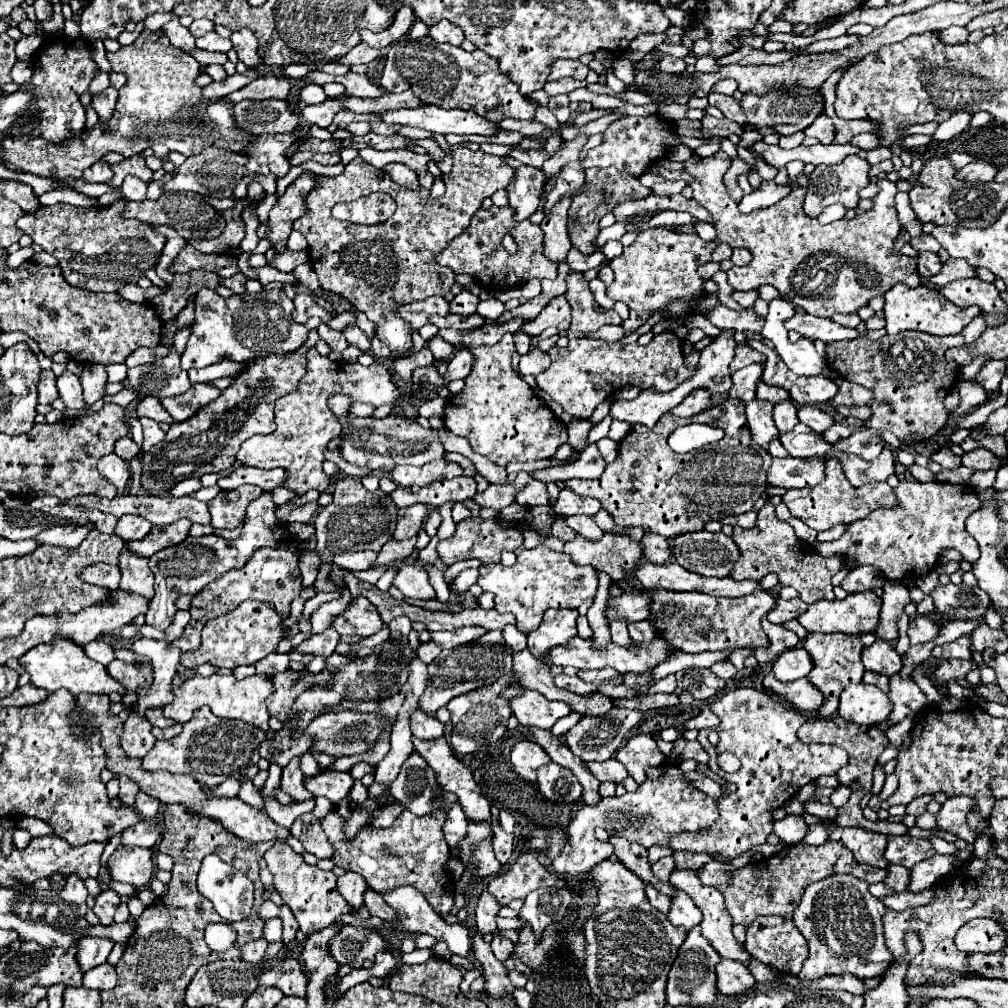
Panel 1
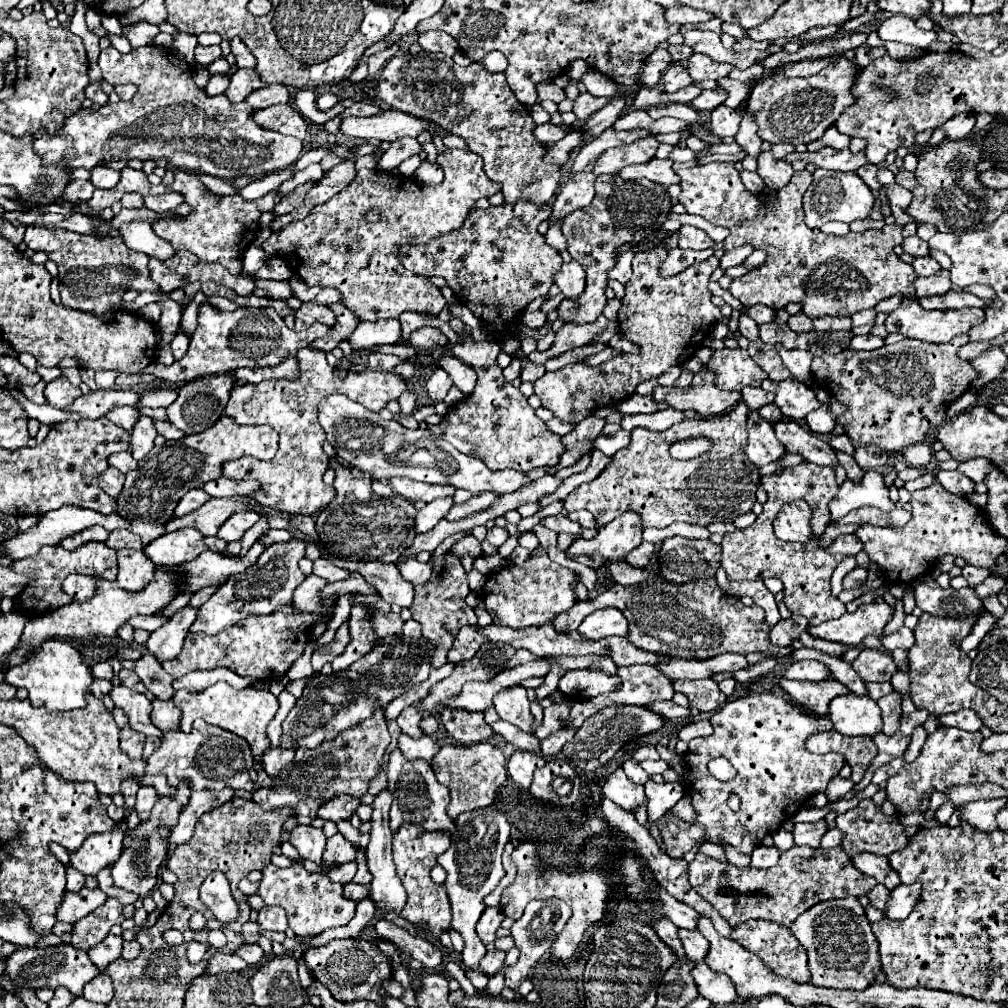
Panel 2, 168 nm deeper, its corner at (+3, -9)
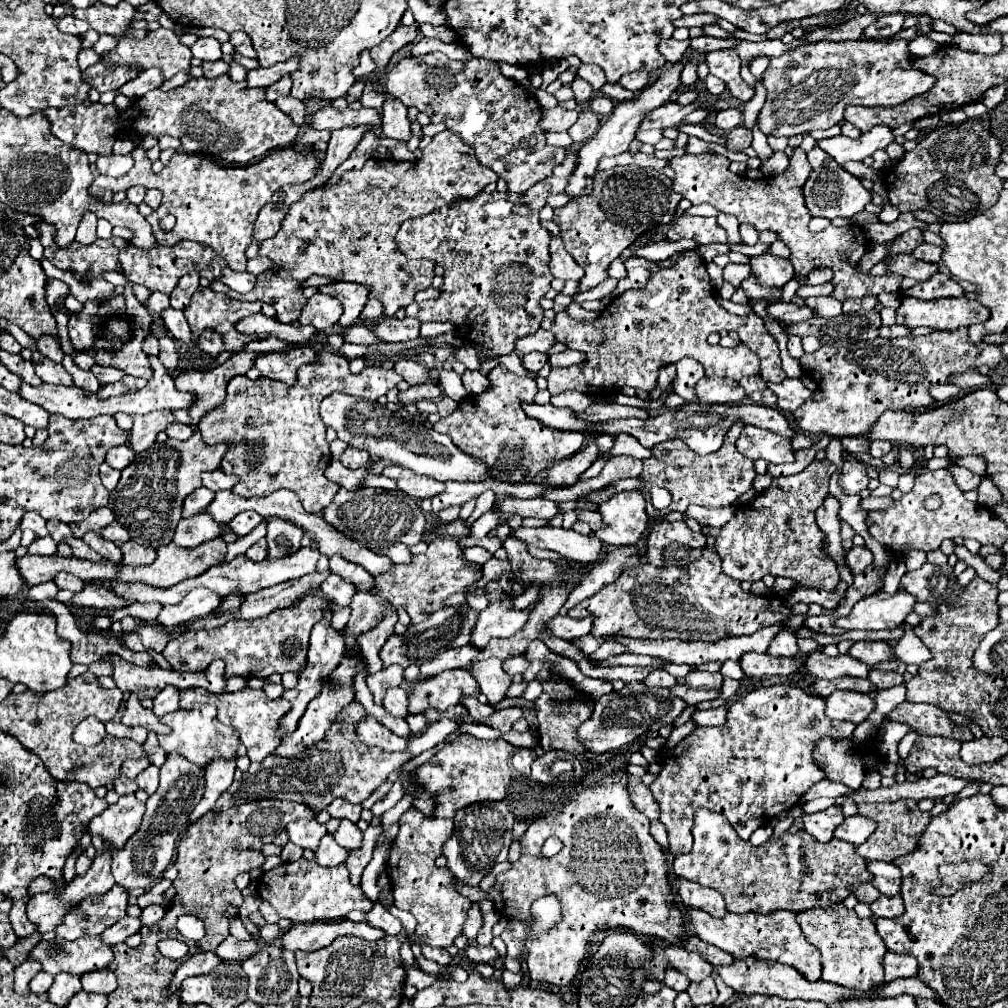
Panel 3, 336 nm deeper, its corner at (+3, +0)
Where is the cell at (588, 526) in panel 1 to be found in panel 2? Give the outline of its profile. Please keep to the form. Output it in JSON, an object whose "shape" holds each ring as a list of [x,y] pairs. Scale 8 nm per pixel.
{"shape":[[[557,514],[557,516],[547,516],[547,518],[543,518],[543,524],[547,526],[547,528],[551,528],[553,532],[567,532],[567,534],[571,534],[571,536],[579,536],[581,534],[581,526],[579,524],[575,524],[573,520],[569,520],[565,514]]]}

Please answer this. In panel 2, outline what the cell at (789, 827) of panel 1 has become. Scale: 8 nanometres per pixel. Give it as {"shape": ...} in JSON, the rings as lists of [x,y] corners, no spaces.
{"shape":[[[819,820],[819,822],[815,822],[815,824],[795,824],[795,828],[793,828],[793,838],[795,838],[795,844],[797,844],[797,846],[819,848],[819,840],[821,840],[823,832],[827,832],[825,820]]]}

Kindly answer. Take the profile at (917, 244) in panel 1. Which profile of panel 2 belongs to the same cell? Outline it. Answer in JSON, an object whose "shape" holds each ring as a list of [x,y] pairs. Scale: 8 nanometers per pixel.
{"shape":[[[911,236],[911,238],[905,238],[903,240],[903,250],[911,256],[929,256],[929,246],[925,240],[921,240],[919,236]]]}

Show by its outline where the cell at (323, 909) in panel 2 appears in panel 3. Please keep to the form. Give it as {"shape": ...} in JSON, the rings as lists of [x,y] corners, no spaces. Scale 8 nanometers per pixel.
{"shape":[[[299,859],[293,863],[281,863],[275,869],[263,873],[259,897],[273,905],[279,917],[291,923],[313,923],[313,921],[339,921],[349,911],[369,911],[373,901],[365,897],[361,887],[349,883],[349,871],[345,865],[319,867],[319,863]]]}

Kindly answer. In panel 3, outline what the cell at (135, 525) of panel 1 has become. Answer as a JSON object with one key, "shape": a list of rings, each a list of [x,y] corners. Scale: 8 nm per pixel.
{"shape":[[[113,521],[111,525],[107,525],[103,531],[101,531],[101,537],[103,539],[107,539],[107,541],[129,541],[131,539],[131,535],[129,535],[129,531],[127,529],[123,529],[117,521]]]}

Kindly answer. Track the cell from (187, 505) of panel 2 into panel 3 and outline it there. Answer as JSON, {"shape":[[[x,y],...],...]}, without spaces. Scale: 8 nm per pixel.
{"shape":[[[201,487],[195,493],[191,493],[187,497],[187,503],[183,503],[183,517],[193,517],[193,515],[203,513],[209,507],[209,503],[213,501],[213,497],[215,497],[215,493],[207,491],[205,487]]]}

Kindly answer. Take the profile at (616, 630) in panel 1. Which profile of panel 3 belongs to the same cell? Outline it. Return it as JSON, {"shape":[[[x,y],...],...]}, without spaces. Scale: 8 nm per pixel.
{"shape":[[[657,669],[655,673],[651,673],[647,679],[647,685],[651,685],[651,687],[673,687],[673,685],[677,685],[677,679],[671,675],[671,673],[667,673],[665,669]]]}

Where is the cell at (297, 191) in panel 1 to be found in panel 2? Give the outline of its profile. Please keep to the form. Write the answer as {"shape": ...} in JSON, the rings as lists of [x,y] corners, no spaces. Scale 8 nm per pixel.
{"shape":[[[345,162],[345,164],[335,166],[335,168],[329,170],[319,182],[313,184],[311,192],[305,196],[303,204],[301,204],[299,208],[295,208],[295,212],[277,216],[277,218],[271,222],[271,230],[273,230],[273,232],[281,232],[289,222],[293,222],[293,220],[303,220],[303,218],[313,210],[313,206],[317,206],[317,204],[321,204],[321,202],[333,198],[335,194],[339,194],[353,178],[355,178],[355,164],[353,164],[353,162]]]}

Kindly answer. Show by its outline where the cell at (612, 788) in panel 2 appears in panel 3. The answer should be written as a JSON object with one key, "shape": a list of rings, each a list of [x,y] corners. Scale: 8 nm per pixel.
{"shape":[[[633,775],[629,777],[629,785],[627,787],[629,787],[629,797],[631,797],[635,809],[641,811],[651,821],[659,819],[659,803],[651,795],[651,789],[647,785],[643,785],[639,777],[633,777]]]}

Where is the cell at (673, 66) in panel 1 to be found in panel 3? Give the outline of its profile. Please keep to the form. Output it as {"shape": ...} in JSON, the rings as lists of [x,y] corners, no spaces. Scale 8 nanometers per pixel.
{"shape":[[[685,63],[685,69],[681,73],[681,83],[683,85],[693,85],[697,81],[697,65],[695,63]]]}

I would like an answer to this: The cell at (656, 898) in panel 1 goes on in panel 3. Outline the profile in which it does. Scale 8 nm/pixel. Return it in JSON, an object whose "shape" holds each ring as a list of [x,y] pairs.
{"shape":[[[667,969],[664,982],[666,986],[676,992],[686,991],[690,984],[690,980],[685,975],[675,971],[675,969]]]}

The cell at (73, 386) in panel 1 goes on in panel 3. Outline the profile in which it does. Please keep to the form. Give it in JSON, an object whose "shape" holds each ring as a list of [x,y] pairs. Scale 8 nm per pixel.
{"shape":[[[47,357],[35,363],[35,373],[41,377],[43,383],[55,383],[55,385],[71,385],[71,375],[63,369],[61,363],[55,363]]]}

